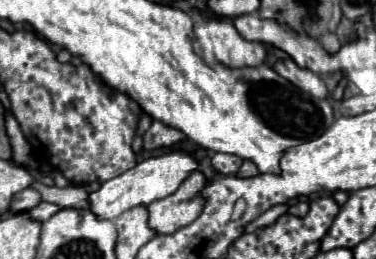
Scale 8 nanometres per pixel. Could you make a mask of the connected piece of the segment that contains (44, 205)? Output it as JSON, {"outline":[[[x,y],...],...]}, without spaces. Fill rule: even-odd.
{"outline":[[[39,202],[39,206],[35,206],[35,210],[29,210],[29,216],[37,222],[47,222],[47,218],[51,218],[53,214],[57,214],[59,210],[63,210],[61,206],[57,204],[51,204],[51,202]]]}

